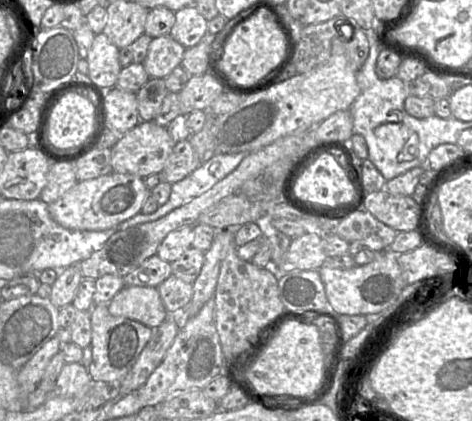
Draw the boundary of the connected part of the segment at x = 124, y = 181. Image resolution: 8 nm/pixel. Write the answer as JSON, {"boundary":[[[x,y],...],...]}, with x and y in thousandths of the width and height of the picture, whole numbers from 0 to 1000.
{"boundary":[[[235,409],[165,430],[129,470],[102,487],[108,518],[148,546],[218,549],[248,539],[299,504],[318,461],[305,423],[273,411]]]}

